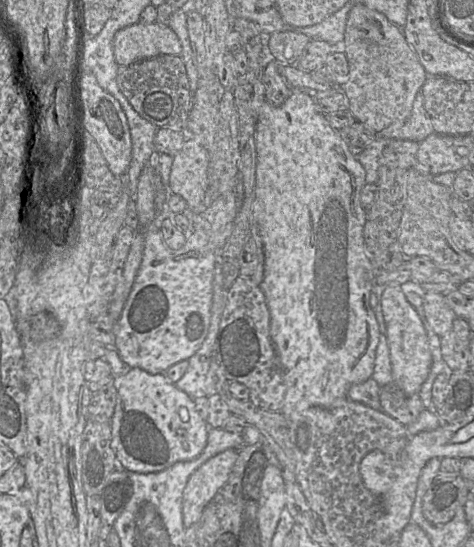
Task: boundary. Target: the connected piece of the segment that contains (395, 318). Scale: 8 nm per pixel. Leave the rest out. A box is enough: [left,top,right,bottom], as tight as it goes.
[381,285,432,395]

